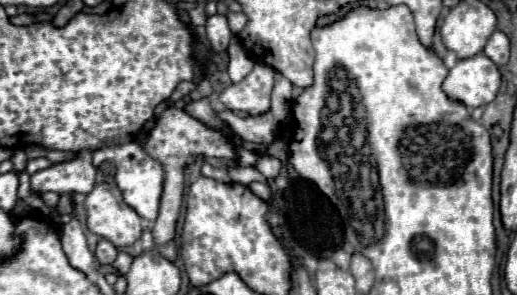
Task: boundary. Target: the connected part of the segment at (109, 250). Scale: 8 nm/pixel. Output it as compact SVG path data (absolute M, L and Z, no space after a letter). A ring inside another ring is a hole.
M99 240L97 242L97 248L95 248L95 256L99 260L99 264L111 264L117 256L117 248L109 242L109 240Z

